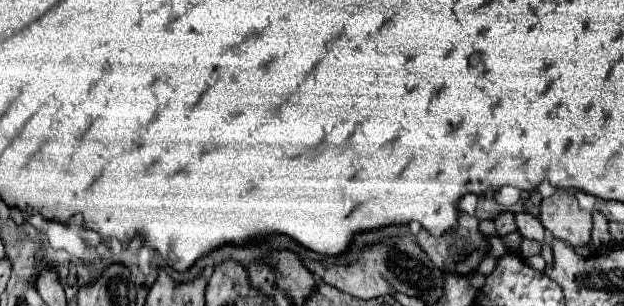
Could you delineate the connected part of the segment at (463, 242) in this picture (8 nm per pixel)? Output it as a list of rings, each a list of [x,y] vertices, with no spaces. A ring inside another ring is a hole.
[[[461,213],[459,219],[459,229],[457,231],[449,231],[449,235],[441,235],[441,237],[433,237],[427,231],[419,231],[415,235],[417,243],[423,247],[423,251],[433,259],[433,263],[445,271],[445,273],[455,273],[455,275],[473,275],[479,267],[479,263],[483,261],[483,257],[489,251],[489,241],[483,233],[479,233],[479,219],[477,217],[469,217],[465,213]],[[479,251],[479,253],[477,253]]]

